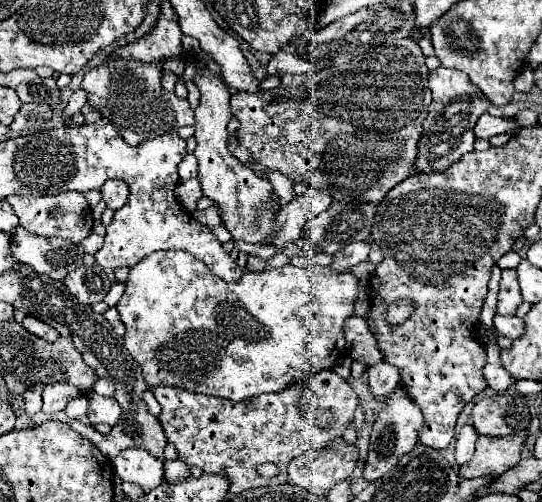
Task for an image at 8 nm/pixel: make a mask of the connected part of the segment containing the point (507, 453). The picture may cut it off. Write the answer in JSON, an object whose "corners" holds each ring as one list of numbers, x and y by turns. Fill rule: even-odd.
{"corners":[[479,436,475,460,473,464,465,464,459,468,463,478,481,478,481,476,501,476,511,466,521,460,521,448,525,446,523,436,507,436,507,438,491,438]]}

